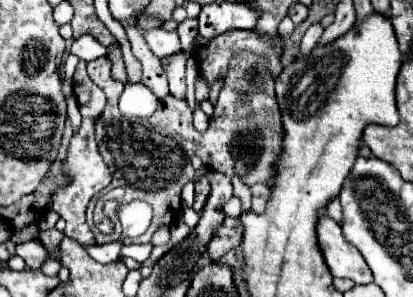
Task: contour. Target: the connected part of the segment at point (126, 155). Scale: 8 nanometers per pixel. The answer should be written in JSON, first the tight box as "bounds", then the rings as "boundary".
{"bounds":[88,56,198,244],"boundary":[[[108,56],[96,58],[88,64],[88,68],[90,78],[98,86],[102,86],[108,98],[108,104],[96,122],[98,150],[104,158],[116,158],[116,184],[128,186],[128,202],[144,200],[154,208],[154,218],[148,232],[142,238],[124,240],[124,244],[146,242],[146,238],[152,238],[154,230],[158,230],[160,226],[172,226],[172,222],[176,222],[182,212],[180,192],[184,184],[194,178],[192,156],[196,154],[198,142],[194,142],[196,130],[192,126],[188,102],[176,100],[172,94],[168,94],[164,100],[160,100],[158,110],[152,118],[124,118],[118,112],[118,98],[124,90],[124,84],[112,78],[112,62],[108,60]]]}

